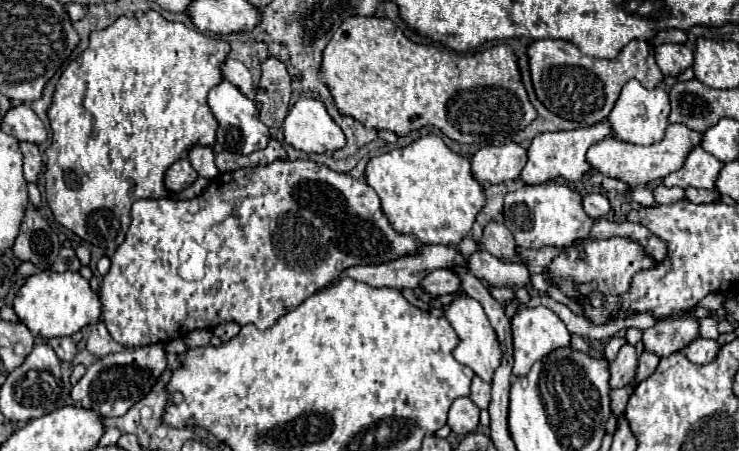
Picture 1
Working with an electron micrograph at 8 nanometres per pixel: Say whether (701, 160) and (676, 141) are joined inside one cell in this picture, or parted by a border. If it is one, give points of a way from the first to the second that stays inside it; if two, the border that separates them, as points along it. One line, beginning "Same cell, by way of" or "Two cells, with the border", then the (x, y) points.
Two cells, with the border (660, 183), (666, 175), (678, 171), (686, 160), (687, 152), (690, 152), (691, 148), (700, 144)

